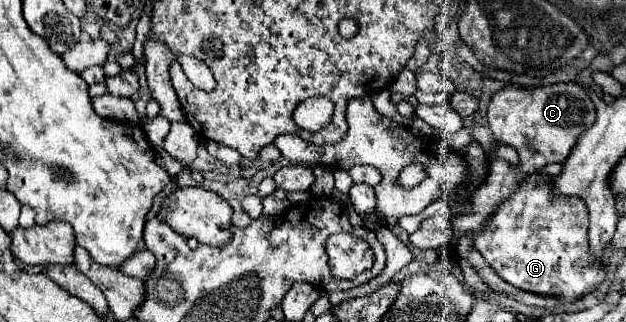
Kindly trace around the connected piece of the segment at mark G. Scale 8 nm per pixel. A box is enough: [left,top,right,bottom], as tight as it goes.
[470,173,606,303]

